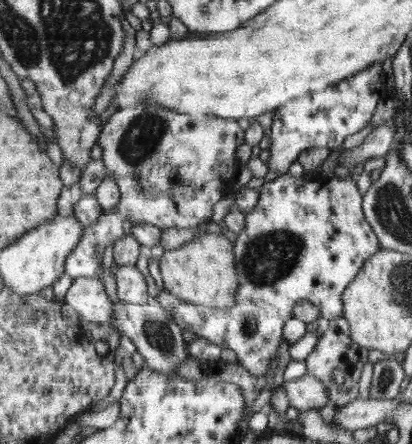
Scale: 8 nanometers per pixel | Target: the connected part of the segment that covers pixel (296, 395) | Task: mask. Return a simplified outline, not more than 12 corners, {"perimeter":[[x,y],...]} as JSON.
{"perimeter":[[315,376],[288,381],[282,387],[291,406],[320,409],[329,391]]}

